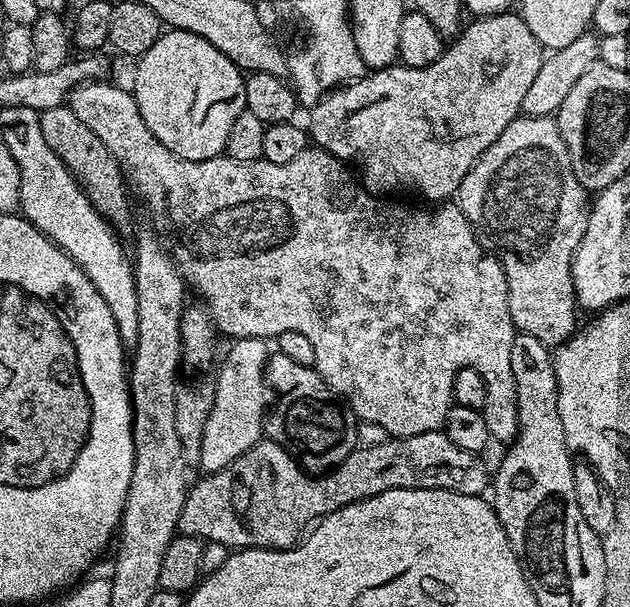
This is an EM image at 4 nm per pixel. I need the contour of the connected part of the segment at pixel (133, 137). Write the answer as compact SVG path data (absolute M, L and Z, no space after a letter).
M93 80L74 87L66 99L66 104L72 109L74 116L78 116L78 120L82 120L82 124L86 124L86 128L90 128L90 132L94 132L94 136L98 136L98 140L102 140L106 148L110 148L127 181L148 205L148 214L152 217L151 229L160 235L161 242L168 247L176 265L180 267L185 283L191 289L193 286L204 297L203 305L211 314L221 335L229 334L229 339L232 340L276 340L282 332L302 332L302 336L306 336L310 339L310 344L314 344L314 368L322 376L322 380L326 380L328 387L343 399L349 411L359 421L380 424L394 438L409 438L422 432L443 431L446 412L452 402L452 378L462 368L473 366L486 384L486 404L483 412L493 439L497 443L500 441L508 444L516 437L518 406L514 372L510 368L510 348L518 331L510 316L506 276L495 253L489 252L488 255L484 255L479 242L481 239L460 211L459 205L440 204L435 208L419 210L416 206L403 206L400 202L381 200L377 195L370 194L364 189L345 163L330 152L319 148L304 150L302 156L290 160L290 164L270 164L263 160L243 162L227 156L201 162L180 158L174 152L170 152L166 144L159 142L154 132L150 132L150 128L146 128L146 120L142 120L138 112L135 93L131 89L123 90L120 86L111 86L108 80Z

